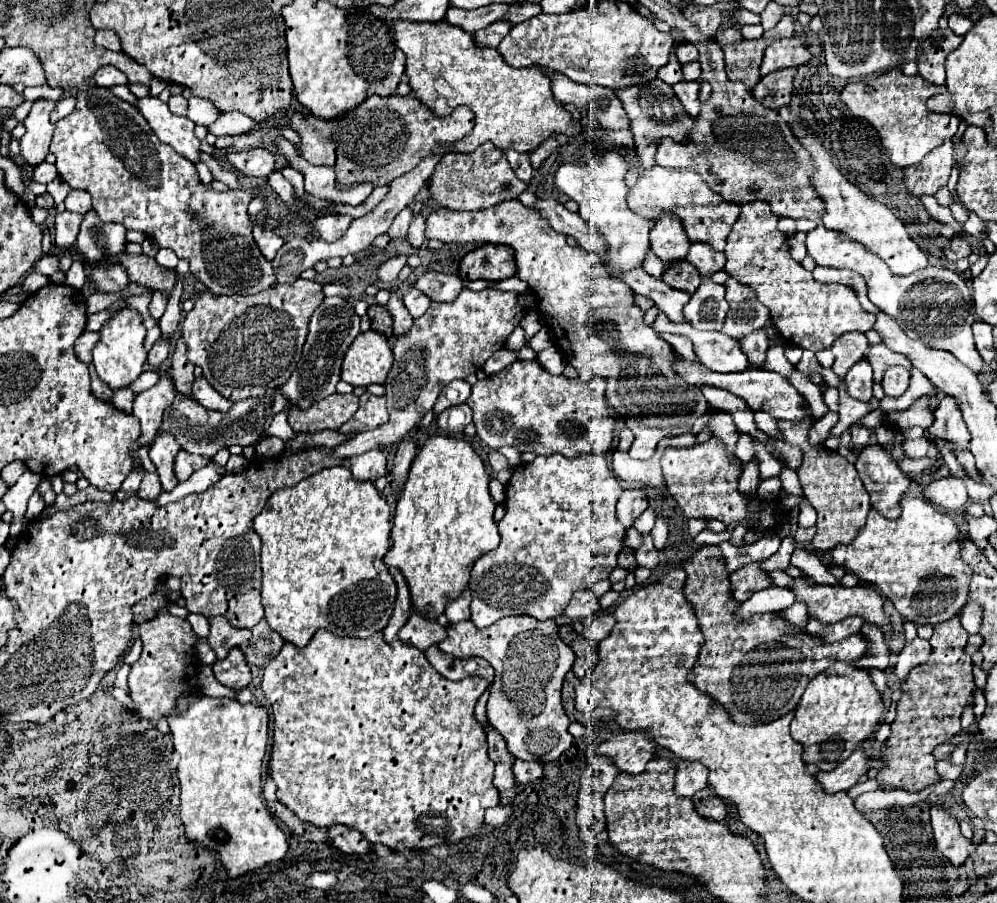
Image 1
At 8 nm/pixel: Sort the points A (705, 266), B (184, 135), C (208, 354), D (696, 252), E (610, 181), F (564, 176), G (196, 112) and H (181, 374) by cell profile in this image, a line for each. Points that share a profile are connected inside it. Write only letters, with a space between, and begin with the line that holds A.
A D
B
C
E F
G
H

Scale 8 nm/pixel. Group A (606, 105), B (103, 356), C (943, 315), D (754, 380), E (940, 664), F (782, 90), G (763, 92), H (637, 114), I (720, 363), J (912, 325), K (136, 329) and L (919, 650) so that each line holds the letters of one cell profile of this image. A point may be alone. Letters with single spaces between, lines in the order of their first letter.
A
B K
C J
D
E
F G
H
I
L

